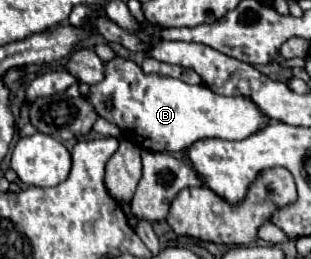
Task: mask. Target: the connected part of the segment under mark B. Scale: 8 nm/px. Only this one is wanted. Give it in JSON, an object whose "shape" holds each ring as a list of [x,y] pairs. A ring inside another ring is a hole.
{"shape":[[[115,55],[103,65],[105,77],[99,83],[89,85],[89,95],[85,99],[99,117],[119,125],[123,137],[139,149],[177,153],[195,143],[195,139],[205,137],[239,141],[253,135],[269,121],[255,103],[247,103],[247,99],[215,95],[203,85],[189,85],[175,77],[145,73],[137,63],[121,55]],[[107,97],[113,97],[113,111],[107,111],[103,105],[107,103]]]}

